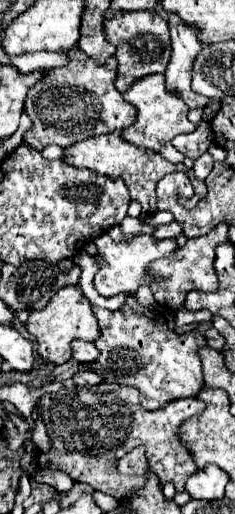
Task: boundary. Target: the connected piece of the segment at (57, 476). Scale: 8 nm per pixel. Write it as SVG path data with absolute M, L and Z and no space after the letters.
M49 468L36 471L32 479L39 483L48 484L59 492L70 491L75 483L67 473L60 470L51 470Z

